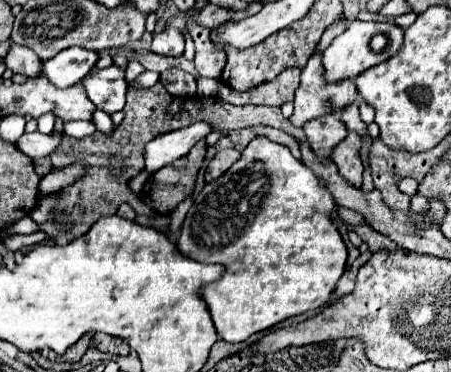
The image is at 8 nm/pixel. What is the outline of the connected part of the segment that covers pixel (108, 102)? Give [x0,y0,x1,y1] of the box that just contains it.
[82,66,128,114]

